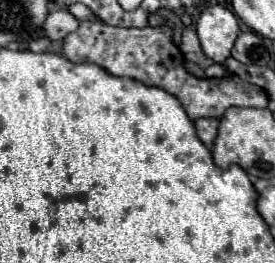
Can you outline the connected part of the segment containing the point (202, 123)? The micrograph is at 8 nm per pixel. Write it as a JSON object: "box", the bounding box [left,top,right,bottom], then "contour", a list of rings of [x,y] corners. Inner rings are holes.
{"box":[195,119,219,149],"contour":[[[197,119],[197,121],[195,121],[197,137],[201,139],[201,143],[203,143],[207,149],[213,147],[213,141],[215,141],[215,135],[217,135],[217,125],[219,125],[217,119]]]}

